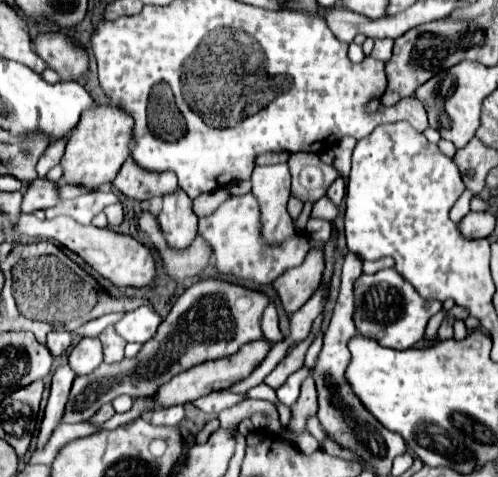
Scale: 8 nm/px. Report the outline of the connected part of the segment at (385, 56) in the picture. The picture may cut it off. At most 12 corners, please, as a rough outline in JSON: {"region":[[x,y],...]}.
{"region":[[390,38],[374,40],[372,58],[388,62],[392,56],[394,40]]}

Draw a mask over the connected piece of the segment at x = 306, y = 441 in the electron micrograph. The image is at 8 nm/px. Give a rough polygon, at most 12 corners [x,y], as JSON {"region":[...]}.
{"region":[[304,430],[296,438],[296,446],[312,454],[318,448],[318,440]]}

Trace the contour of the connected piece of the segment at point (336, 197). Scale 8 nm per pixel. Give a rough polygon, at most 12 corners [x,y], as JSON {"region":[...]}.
{"region":[[342,178],[328,188],[328,198],[340,206],[346,194]]}

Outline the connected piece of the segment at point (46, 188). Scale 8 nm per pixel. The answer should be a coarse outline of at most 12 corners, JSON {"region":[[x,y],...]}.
{"region":[[50,180],[26,184],[22,212],[46,210],[58,202],[58,186]]}

